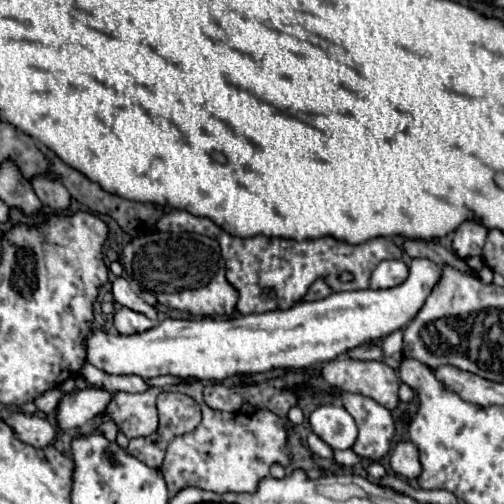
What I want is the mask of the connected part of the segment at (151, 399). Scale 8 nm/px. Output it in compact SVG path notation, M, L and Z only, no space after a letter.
M148 388L146 392L128 394L116 392L106 406L106 414L118 426L126 438L140 438L150 436L158 428L158 414L156 400L162 388Z

